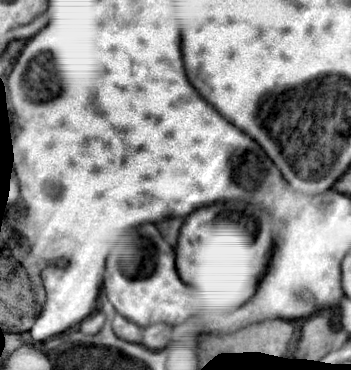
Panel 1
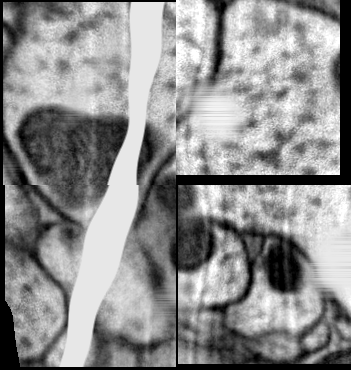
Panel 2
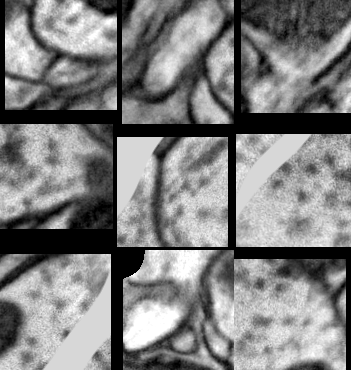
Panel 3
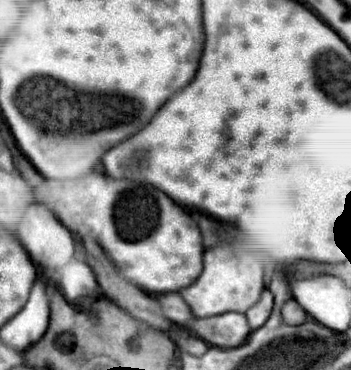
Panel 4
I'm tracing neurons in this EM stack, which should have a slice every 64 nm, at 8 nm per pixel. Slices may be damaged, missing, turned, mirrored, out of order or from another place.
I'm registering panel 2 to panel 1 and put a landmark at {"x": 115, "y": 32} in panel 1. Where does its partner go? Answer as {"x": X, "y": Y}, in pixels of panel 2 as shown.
{"x": 280, "y": 39}

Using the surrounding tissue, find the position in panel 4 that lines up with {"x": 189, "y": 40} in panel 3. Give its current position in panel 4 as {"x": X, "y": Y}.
{"x": 52, "y": 252}

